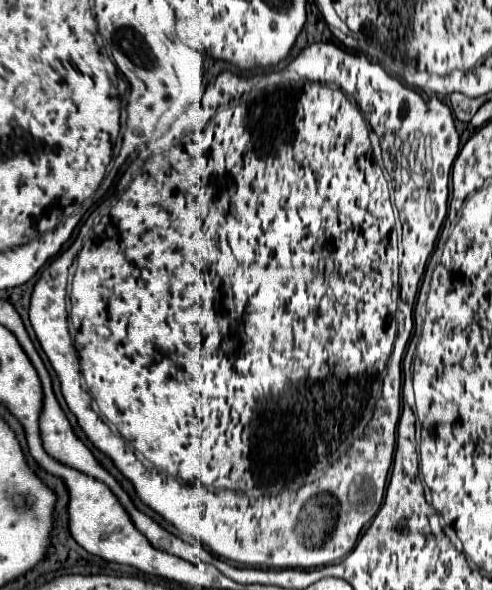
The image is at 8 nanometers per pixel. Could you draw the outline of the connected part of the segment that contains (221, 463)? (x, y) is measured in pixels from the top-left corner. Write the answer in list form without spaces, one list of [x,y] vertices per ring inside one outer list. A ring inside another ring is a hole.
[[[315,42],[315,44],[307,46],[307,48],[303,48],[301,54],[299,54],[299,56],[297,56],[285,70],[281,70],[281,72],[277,72],[277,74],[269,74],[269,76],[242,77],[228,70],[219,74],[216,79],[206,86],[203,99],[199,102],[197,112],[187,111],[184,115],[181,115],[180,118],[172,124],[171,128],[169,128],[169,132],[167,132],[163,138],[159,138],[157,142],[153,142],[151,146],[147,146],[147,150],[139,152],[137,160],[143,160],[143,162],[137,162],[135,166],[129,166],[129,170],[127,170],[125,176],[129,176],[131,172],[135,172],[135,176],[133,176],[131,182],[127,184],[127,188],[125,188],[125,192],[123,192],[123,200],[117,200],[117,204],[109,210],[109,214],[103,216],[101,222],[95,226],[95,230],[93,230],[95,236],[93,236],[91,240],[87,240],[87,242],[83,241],[83,237],[88,236],[94,224],[93,219],[90,217],[81,227],[77,240],[75,240],[63,254],[59,254],[59,256],[57,256],[57,258],[43,270],[43,274],[41,274],[41,278],[37,280],[37,284],[35,284],[35,288],[33,288],[33,294],[31,294],[29,318],[31,318],[31,326],[33,326],[35,334],[37,334],[37,340],[39,340],[41,348],[43,348],[43,352],[47,354],[51,366],[55,368],[55,372],[57,372],[57,376],[59,376],[59,380],[61,380],[61,390],[63,390],[63,396],[65,396],[65,400],[67,400],[71,412],[77,416],[77,422],[79,422],[79,426],[83,428],[83,432],[89,436],[89,440],[91,440],[101,452],[105,452],[107,456],[113,458],[115,466],[121,470],[121,474],[123,474],[125,478],[129,478],[131,482],[137,484],[135,490],[137,490],[139,498],[141,498],[149,508],[153,508],[157,514],[161,514],[167,522],[171,522],[179,532],[183,532],[183,534],[188,534],[194,539],[199,540],[199,542],[205,544],[211,552],[215,552],[219,558],[225,558],[225,560],[229,560],[229,562],[233,562],[233,564],[237,564],[237,566],[255,566],[255,568],[305,568],[305,570],[309,570],[309,568],[319,568],[319,566],[327,566],[327,564],[339,562],[339,560],[343,560],[343,558],[355,548],[357,538],[359,538],[363,526],[377,514],[377,510],[381,508],[381,502],[383,502],[385,495],[387,476],[394,457],[395,428],[397,428],[397,420],[400,418],[402,405],[402,361],[413,333],[414,305],[418,294],[419,284],[423,278],[429,258],[431,254],[433,254],[433,250],[435,250],[437,236],[439,236],[443,221],[445,221],[447,216],[447,201],[449,196],[449,188],[447,188],[447,184],[449,184],[449,172],[451,172],[453,162],[455,162],[455,158],[457,158],[457,152],[459,152],[459,134],[457,134],[457,130],[455,130],[455,120],[453,120],[453,114],[451,114],[451,110],[449,110],[447,104],[443,104],[443,102],[437,100],[437,98],[429,98],[429,100],[425,100],[419,92],[415,92],[413,88],[403,86],[397,78],[393,78],[391,74],[387,74],[379,64],[369,62],[367,56],[363,56],[363,54],[351,54],[351,52],[345,52],[343,48],[339,48],[339,46],[331,44],[331,42]],[[395,136],[400,137],[404,142],[408,142],[410,147],[410,152],[407,156],[408,162],[394,162],[395,160],[393,160],[392,156],[395,157]],[[371,398],[379,398],[377,404],[375,404],[373,416],[371,416]],[[120,437],[127,440],[129,450],[133,450],[136,456],[127,456],[127,452],[125,452],[125,448],[123,448],[123,440],[121,440]],[[331,444],[351,444],[351,446],[347,446],[345,452],[339,452],[339,456],[335,456],[335,462],[331,464],[331,468],[327,468],[327,472],[323,472],[323,474],[319,476],[319,480],[311,480],[311,476],[313,476],[313,472],[317,472],[317,468],[323,468],[323,464],[329,464]],[[299,484],[309,484],[309,486],[307,486],[307,488],[299,488],[299,492],[283,492],[283,490],[297,488]],[[315,492],[331,492],[331,496],[335,496],[335,498],[331,498],[329,494],[323,494],[323,496],[317,496],[317,498],[309,500],[309,502],[305,504],[305,510],[303,510],[301,520],[299,520],[299,532],[301,532],[303,540],[305,540],[309,546],[319,546],[319,544],[327,538],[327,534],[333,530],[333,526],[335,526],[335,532],[333,532],[333,534],[331,534],[319,548],[307,548],[307,546],[299,540],[299,536],[295,536],[295,524],[297,524],[299,508],[303,508],[303,500],[307,500],[307,496],[315,496]]]

